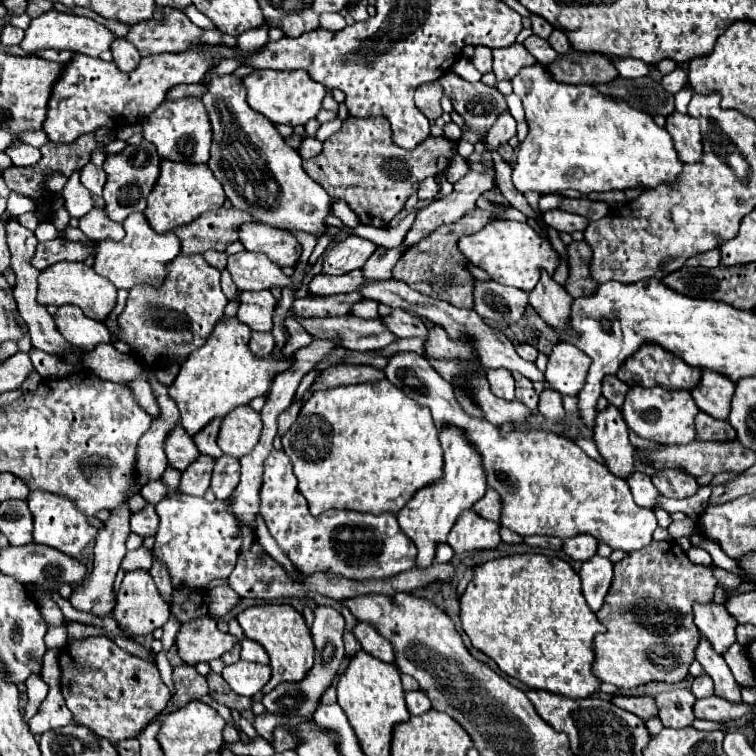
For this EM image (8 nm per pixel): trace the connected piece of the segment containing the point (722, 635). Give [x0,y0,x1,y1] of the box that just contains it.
[694,603,738,655]

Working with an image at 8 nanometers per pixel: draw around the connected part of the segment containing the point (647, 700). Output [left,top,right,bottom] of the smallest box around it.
[612,695,656,721]

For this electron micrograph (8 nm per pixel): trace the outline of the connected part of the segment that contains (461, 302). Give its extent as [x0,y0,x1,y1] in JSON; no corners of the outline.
[392,209,496,309]

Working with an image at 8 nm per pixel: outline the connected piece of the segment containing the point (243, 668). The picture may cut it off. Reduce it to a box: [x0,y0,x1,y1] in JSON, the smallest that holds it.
[222,661,270,697]

